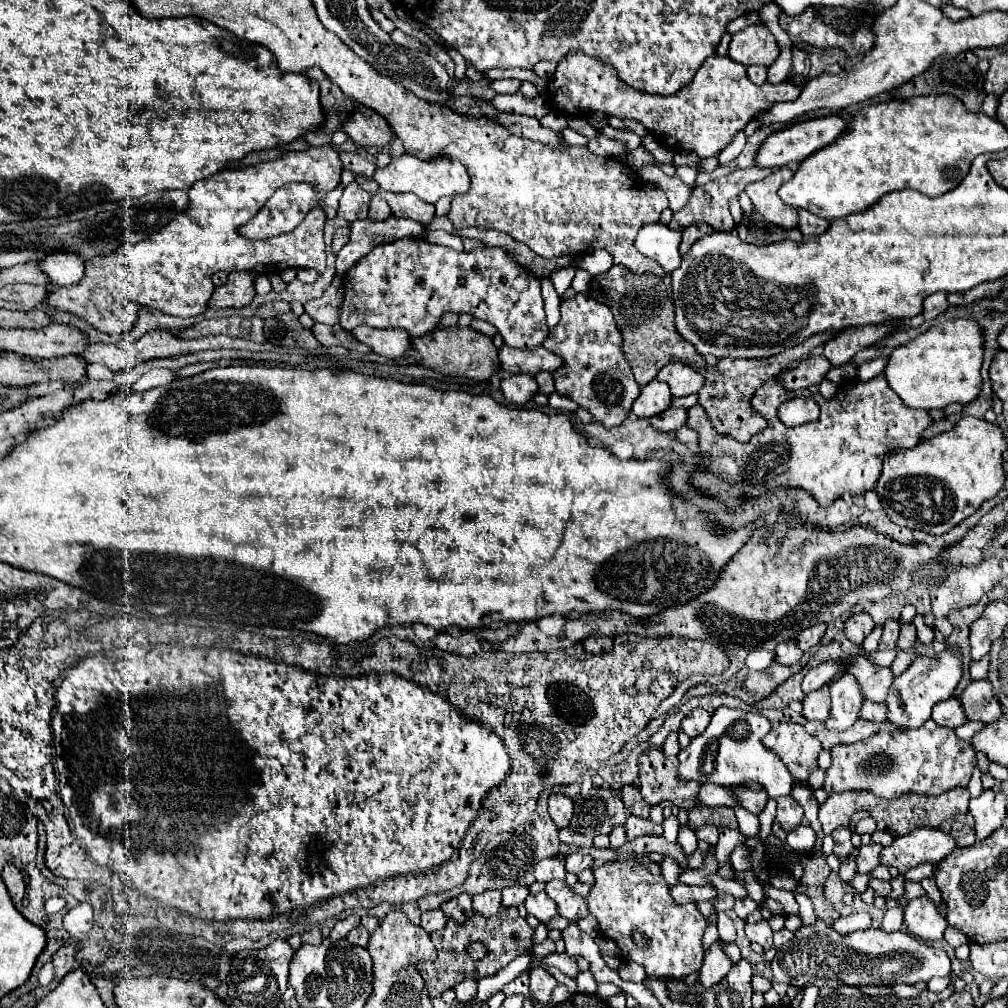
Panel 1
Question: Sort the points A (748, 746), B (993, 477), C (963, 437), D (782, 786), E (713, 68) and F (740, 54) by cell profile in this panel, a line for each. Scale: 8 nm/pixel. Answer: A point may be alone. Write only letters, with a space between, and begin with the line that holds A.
A D
B C
E
F

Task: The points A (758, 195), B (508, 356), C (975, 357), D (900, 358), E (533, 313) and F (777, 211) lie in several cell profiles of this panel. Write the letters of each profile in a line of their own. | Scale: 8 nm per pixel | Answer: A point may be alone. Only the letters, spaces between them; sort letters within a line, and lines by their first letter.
A F
B
C D
E

